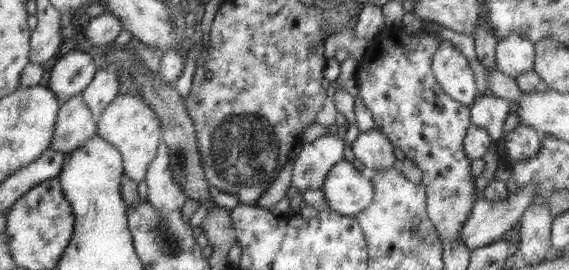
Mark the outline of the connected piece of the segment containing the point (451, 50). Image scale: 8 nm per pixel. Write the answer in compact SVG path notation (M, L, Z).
M443 39L431 61L432 72L442 90L462 104L469 107L474 104L478 98L474 73L462 51Z

